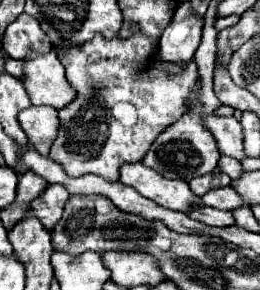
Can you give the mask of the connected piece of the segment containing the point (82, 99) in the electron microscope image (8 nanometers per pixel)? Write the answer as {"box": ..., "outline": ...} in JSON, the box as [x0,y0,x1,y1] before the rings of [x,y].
{"box":[50,35,198,181],"outline":[[[94,35],[80,47],[72,47],[66,53],[60,53],[60,61],[66,69],[68,81],[72,83],[72,87],[76,87],[78,95],[68,107],[58,111],[60,131],[52,145],[50,159],[62,165],[70,177],[94,173],[104,177],[106,181],[118,181],[120,167],[124,163],[142,161],[156,135],[160,135],[160,131],[164,131],[168,125],[176,123],[180,115],[184,115],[190,93],[198,81],[194,63],[186,63],[184,71],[176,77],[164,75],[164,71],[158,67],[156,45],[146,35],[134,35],[132,39],[106,39],[102,35]]]}

